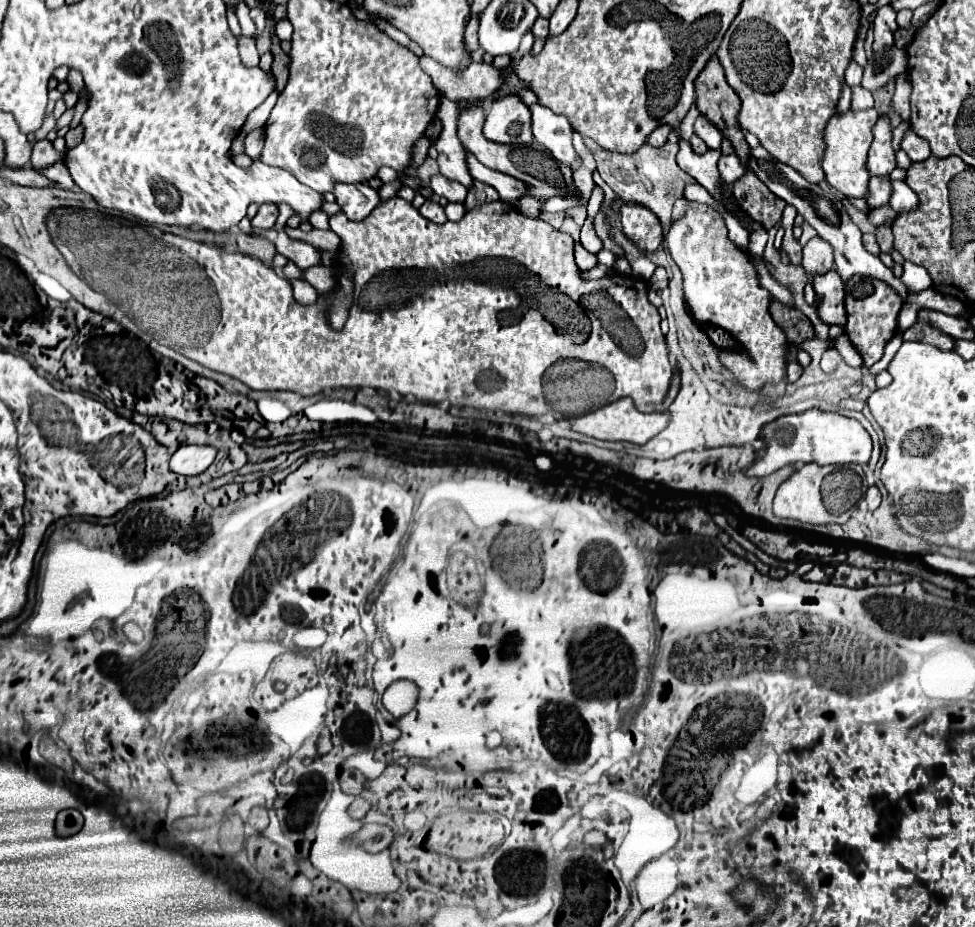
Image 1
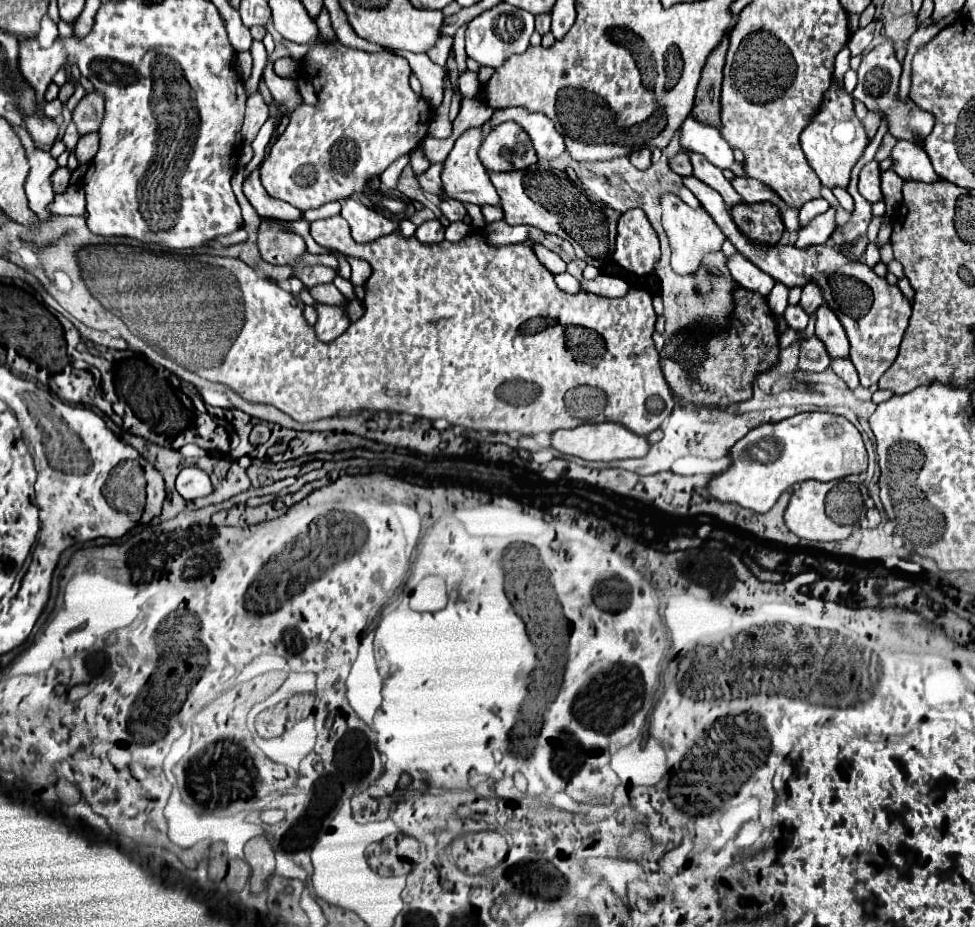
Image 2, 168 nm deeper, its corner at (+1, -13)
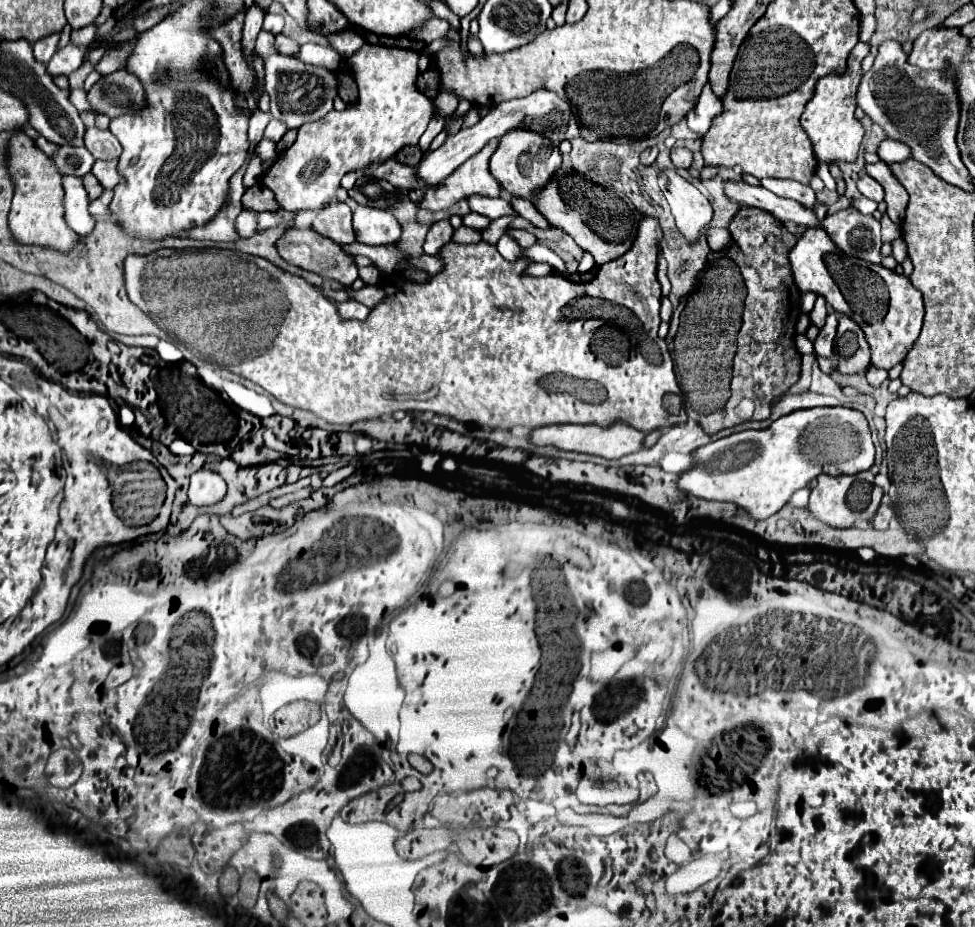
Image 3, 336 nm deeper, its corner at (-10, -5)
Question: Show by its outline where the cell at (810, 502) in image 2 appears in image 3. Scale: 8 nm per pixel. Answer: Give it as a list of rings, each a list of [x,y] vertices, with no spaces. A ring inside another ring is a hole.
[[[818,475],[816,485],[812,487],[810,493],[810,501],[808,501],[808,511],[822,523],[836,527],[836,529],[848,529],[854,525],[854,521],[858,519],[866,519],[870,521],[876,513],[874,511],[852,511],[846,505],[846,491],[848,487],[860,479],[862,475],[840,475],[840,477],[832,477],[832,475]]]

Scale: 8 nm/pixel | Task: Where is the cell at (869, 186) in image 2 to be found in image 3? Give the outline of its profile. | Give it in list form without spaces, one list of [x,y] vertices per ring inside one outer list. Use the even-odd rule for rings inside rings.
[[[864,175],[862,179],[858,179],[858,189],[868,199],[874,199],[874,201],[884,199],[884,187],[880,187],[880,183],[876,183],[876,179],[872,179],[870,175]]]

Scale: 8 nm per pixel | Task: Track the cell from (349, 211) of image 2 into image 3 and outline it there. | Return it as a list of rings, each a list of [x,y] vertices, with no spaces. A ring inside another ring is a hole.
[[[358,205],[354,209],[354,231],[358,243],[390,245],[400,239],[402,227],[390,211]]]

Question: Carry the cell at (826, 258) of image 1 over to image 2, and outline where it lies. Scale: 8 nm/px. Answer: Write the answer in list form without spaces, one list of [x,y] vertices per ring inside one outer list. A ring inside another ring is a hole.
[[[809,283],[809,285],[803,287],[803,295],[801,295],[799,305],[805,309],[805,313],[807,313],[809,317],[813,317],[815,311],[817,311],[817,307],[823,305],[821,291],[819,291],[819,287],[817,287],[815,283]]]

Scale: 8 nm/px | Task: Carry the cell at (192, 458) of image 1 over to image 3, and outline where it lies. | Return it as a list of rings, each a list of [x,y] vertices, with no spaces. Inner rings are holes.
[[[200,469],[190,475],[190,487],[188,487],[188,497],[192,505],[214,505],[226,495],[226,483],[224,479],[210,471],[210,469]]]

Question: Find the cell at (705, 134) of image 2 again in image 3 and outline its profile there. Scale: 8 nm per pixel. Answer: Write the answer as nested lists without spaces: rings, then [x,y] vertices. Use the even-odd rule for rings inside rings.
[[[706,85],[696,107],[686,115],[690,131],[694,131],[698,137],[704,137],[708,133],[714,117],[720,113],[722,113],[722,101],[716,99],[716,95],[712,95],[710,85]]]

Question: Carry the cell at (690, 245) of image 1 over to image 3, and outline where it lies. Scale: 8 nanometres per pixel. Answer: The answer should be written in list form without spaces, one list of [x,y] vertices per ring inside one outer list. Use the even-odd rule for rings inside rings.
[[[660,171],[658,185],[672,209],[678,231],[688,243],[696,243],[702,227],[708,227],[714,215],[710,201],[676,171]]]

